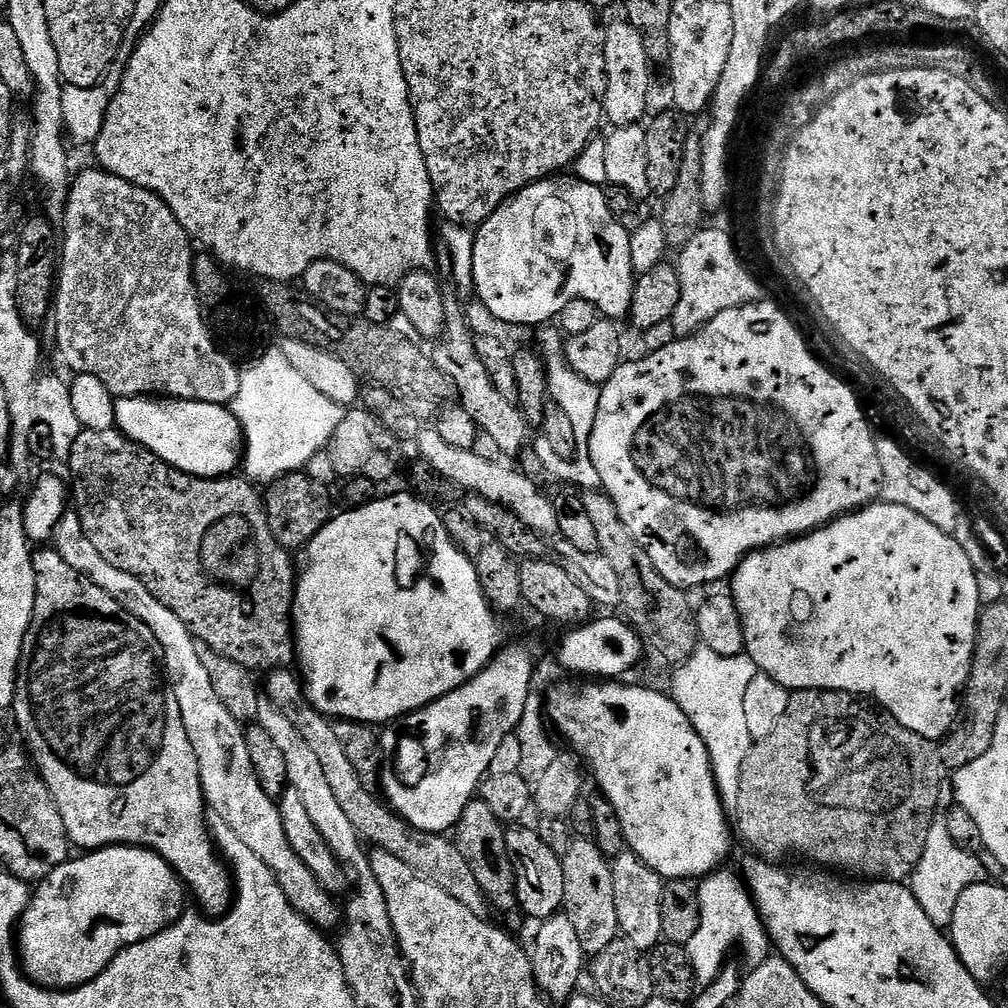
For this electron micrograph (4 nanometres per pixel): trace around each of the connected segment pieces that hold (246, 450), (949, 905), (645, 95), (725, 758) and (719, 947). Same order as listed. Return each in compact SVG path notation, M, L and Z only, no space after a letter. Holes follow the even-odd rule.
M276 346L257 364L241 371L232 409L242 433L243 475L260 486L267 486L288 472L307 469L307 464L327 449L338 416L337 405L319 393Z
M943 823L927 829L926 846L922 850L922 858L910 877L910 887L914 898L926 910L930 922L944 930L952 923L952 915L958 906L958 900L970 886L981 883L984 868L980 860L969 849L958 846L954 838L950 838L950 830Z
M628 20L605 27L604 53L606 54L607 88L604 112L607 121L618 126L641 123L650 100L650 66L652 66L641 32Z
M700 646L676 670L670 695L690 718L696 733L704 737L704 744L716 767L721 797L728 802L735 801L736 791L740 789L740 769L736 765L748 757L754 743L750 726L746 726L746 690L750 690L750 682L754 682L758 674L756 663L746 654L726 657ZM727 764L732 764L732 768L724 768Z
M717 870L701 879L698 884L700 894L700 920L694 938L688 940L686 955L692 971L702 986L712 984L720 975L727 963L727 956L737 940L752 944L755 940L765 939L766 929L760 919L755 899L746 887L732 872Z

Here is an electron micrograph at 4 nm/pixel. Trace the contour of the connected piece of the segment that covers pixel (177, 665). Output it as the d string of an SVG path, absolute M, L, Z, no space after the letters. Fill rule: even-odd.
M65 514L56 527L54 537L56 553L64 559L66 566L74 566L84 576L88 576L106 594L110 594L126 611L131 612L139 623L144 624L156 636L156 643L162 649L162 664L170 677L170 691L175 699L182 726L186 726L186 738L190 738L190 746L198 758L198 770L204 787L204 799L207 807L219 820L226 822L258 858L276 877L276 883L292 903L292 909L300 913L305 920L321 930L329 930L341 923L342 908L335 904L333 893L325 892L318 878L302 862L286 836L284 823L280 817L277 801L268 796L260 783L260 776L251 761L247 748L245 729L241 721L232 716L230 710L219 700L214 690L211 676L206 666L198 658L195 650L197 637L148 589L134 574L126 570L118 570L118 566L110 566L106 558L90 542L90 538L81 526L75 514ZM172 675L172 676L171 676ZM241 728L241 729L240 729Z

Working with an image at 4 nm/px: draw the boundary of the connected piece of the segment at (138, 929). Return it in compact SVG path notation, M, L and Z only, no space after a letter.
M113 844L110 848L98 848L81 856L84 856L81 860L68 859L35 885L18 928L19 943L21 940L29 944L24 956L22 952L27 975L37 984L53 990L81 988L90 983L110 966L118 953L175 924L186 911L185 885L171 864L151 848Z

